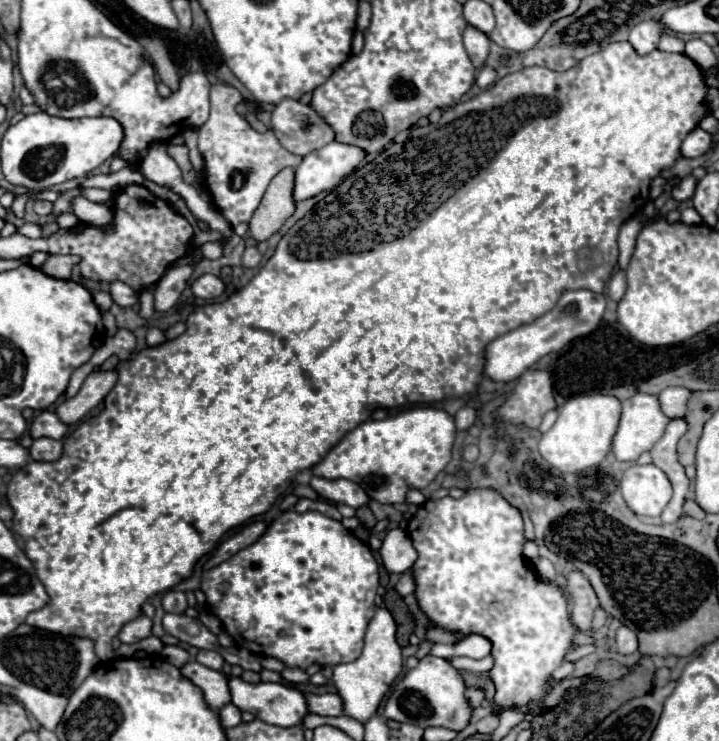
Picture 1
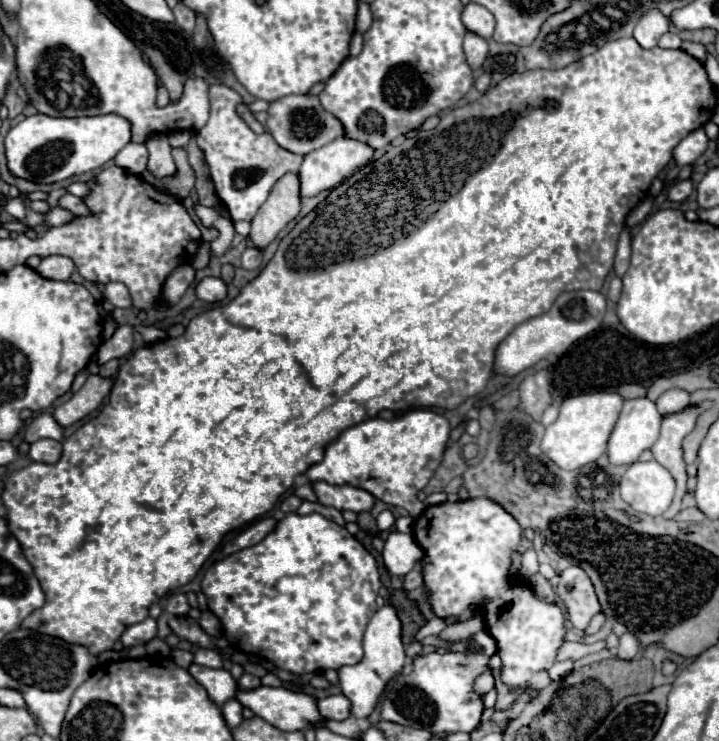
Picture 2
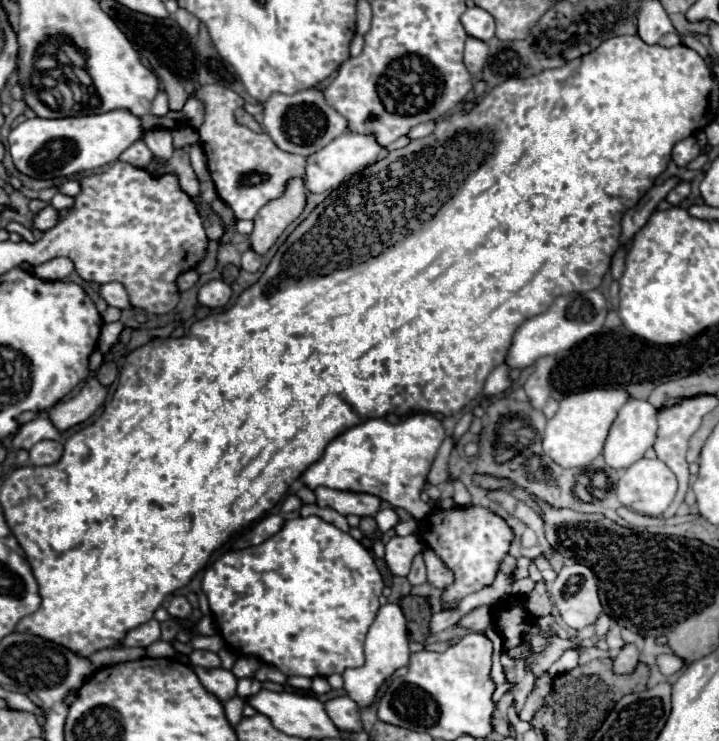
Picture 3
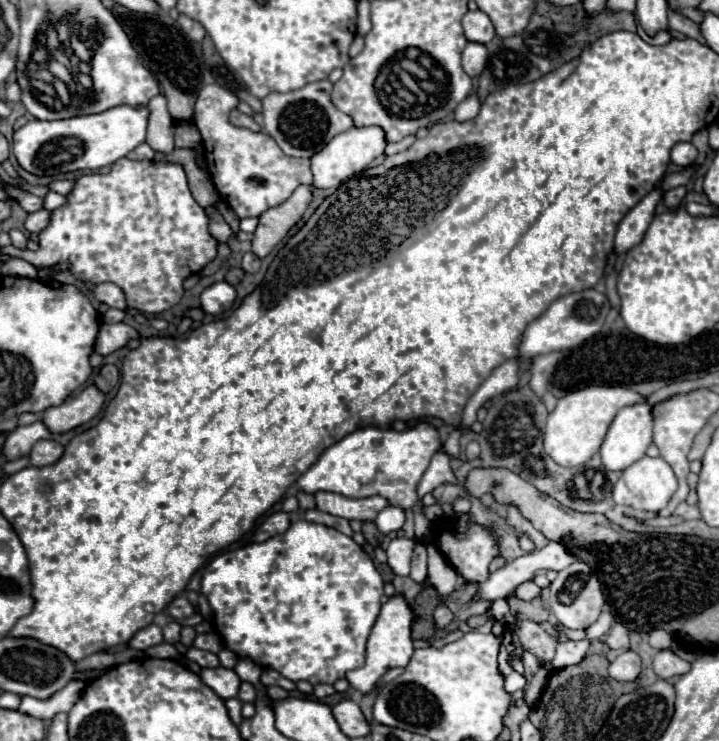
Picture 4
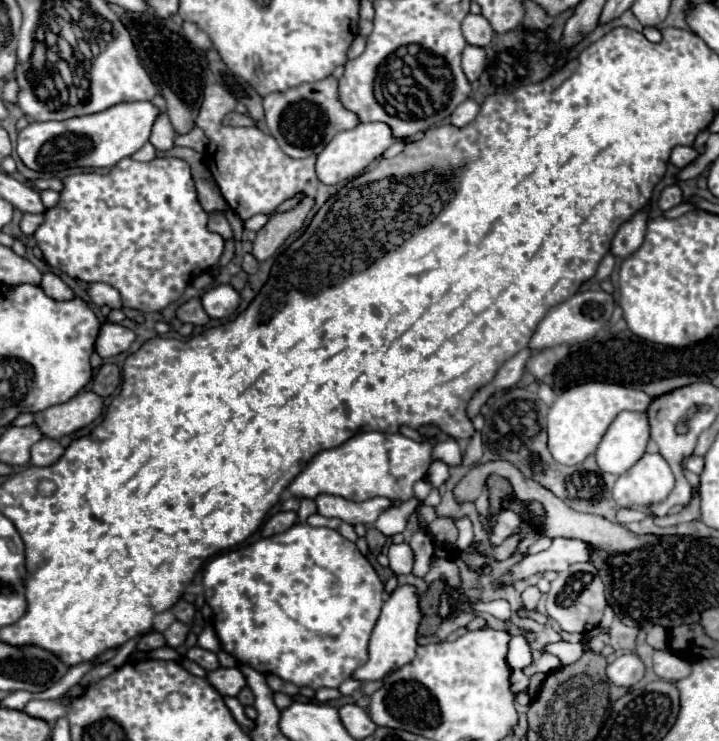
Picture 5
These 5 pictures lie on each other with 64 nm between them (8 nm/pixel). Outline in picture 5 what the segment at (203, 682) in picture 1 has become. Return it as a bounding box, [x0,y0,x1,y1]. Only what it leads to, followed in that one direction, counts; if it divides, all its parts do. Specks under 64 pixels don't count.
[208,668,246,696]

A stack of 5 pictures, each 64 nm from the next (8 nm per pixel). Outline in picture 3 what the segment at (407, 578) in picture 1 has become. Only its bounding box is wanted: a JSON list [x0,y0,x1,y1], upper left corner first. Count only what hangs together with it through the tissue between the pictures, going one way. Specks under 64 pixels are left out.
[408,554,426,586]

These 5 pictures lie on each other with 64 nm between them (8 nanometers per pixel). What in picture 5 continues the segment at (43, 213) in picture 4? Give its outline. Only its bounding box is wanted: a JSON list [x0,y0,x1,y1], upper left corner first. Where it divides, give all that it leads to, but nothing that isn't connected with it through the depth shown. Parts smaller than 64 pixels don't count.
[20,214,42,236]

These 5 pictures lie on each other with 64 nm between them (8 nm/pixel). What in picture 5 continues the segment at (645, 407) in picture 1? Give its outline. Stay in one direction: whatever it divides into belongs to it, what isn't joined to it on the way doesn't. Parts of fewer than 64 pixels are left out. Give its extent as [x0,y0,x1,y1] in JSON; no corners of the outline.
[594,412,648,476]

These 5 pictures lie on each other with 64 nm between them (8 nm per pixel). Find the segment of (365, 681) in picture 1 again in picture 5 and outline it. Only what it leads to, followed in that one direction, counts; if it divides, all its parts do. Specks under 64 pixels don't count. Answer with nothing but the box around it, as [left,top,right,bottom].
[352,584,422,680]

